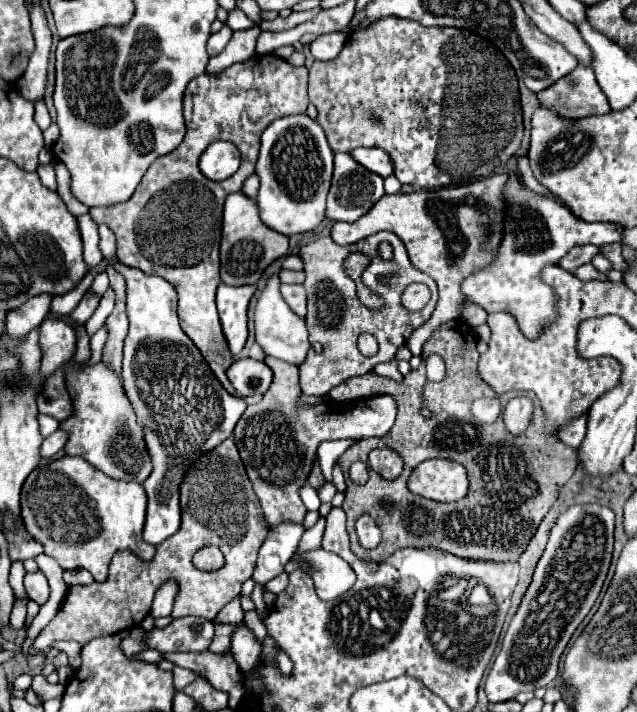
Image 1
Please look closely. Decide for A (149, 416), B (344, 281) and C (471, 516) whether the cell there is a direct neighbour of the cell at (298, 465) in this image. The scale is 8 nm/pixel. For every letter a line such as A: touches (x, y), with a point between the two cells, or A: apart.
A: touches (238, 420)
B: touches (299, 380)
C: touches (367, 398)

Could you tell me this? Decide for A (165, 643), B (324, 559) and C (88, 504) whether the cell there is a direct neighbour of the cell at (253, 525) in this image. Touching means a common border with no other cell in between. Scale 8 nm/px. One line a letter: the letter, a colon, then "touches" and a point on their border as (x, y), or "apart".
A: touches (194, 615)
B: apart
C: touches (131, 552)

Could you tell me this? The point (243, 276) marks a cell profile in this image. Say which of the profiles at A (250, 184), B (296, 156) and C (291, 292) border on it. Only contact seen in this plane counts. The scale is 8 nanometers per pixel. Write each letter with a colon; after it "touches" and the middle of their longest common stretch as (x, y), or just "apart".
A: touches (246, 195)
B: touches (264, 222)
C: apart

